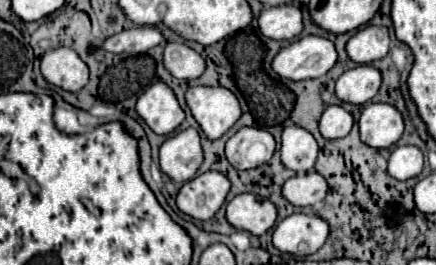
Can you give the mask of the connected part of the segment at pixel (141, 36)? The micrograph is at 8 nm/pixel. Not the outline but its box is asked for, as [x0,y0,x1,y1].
[104,26,164,54]

